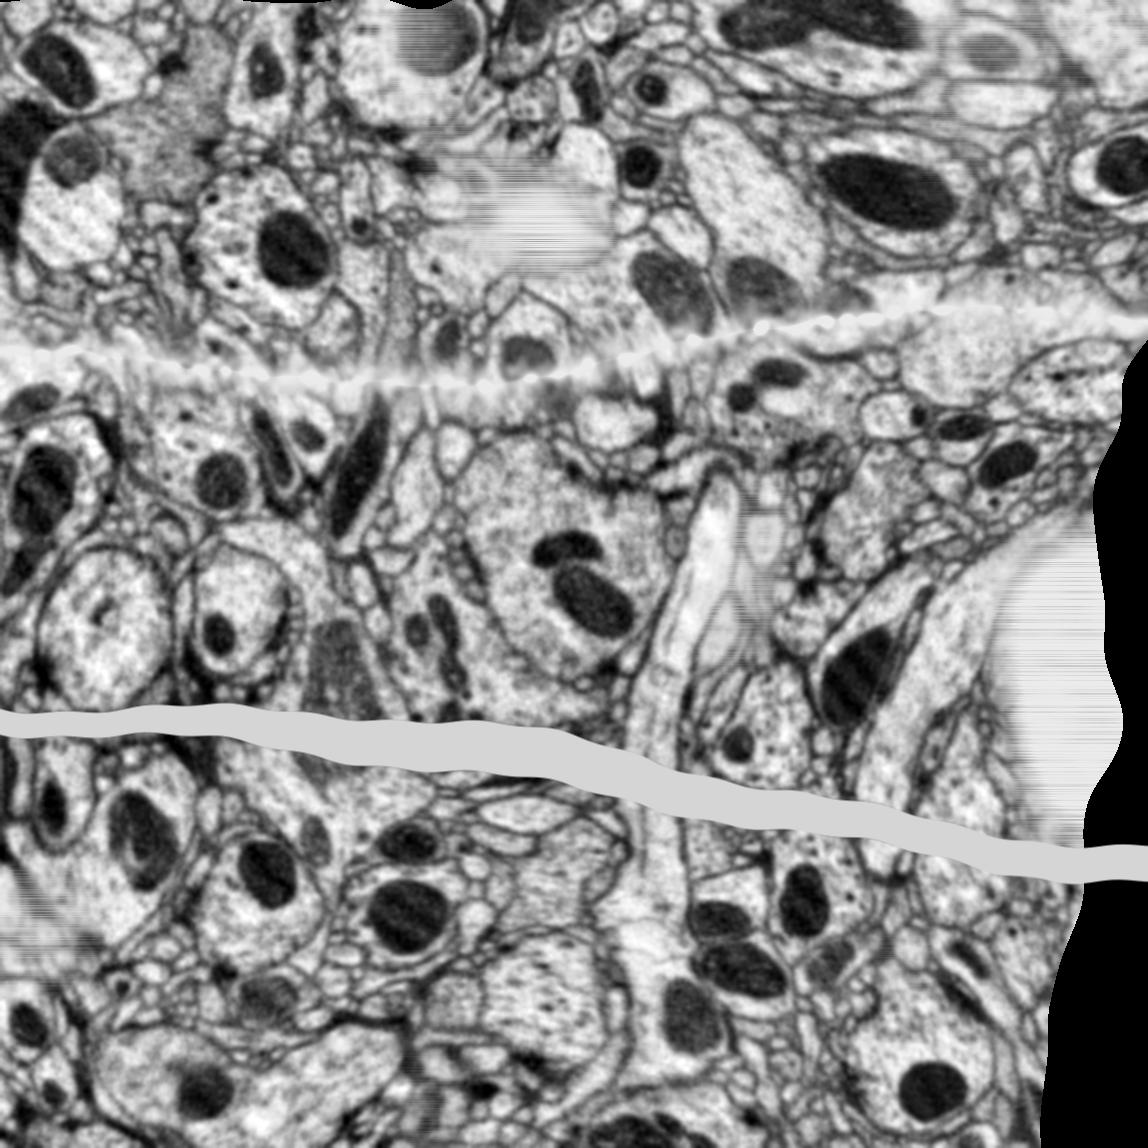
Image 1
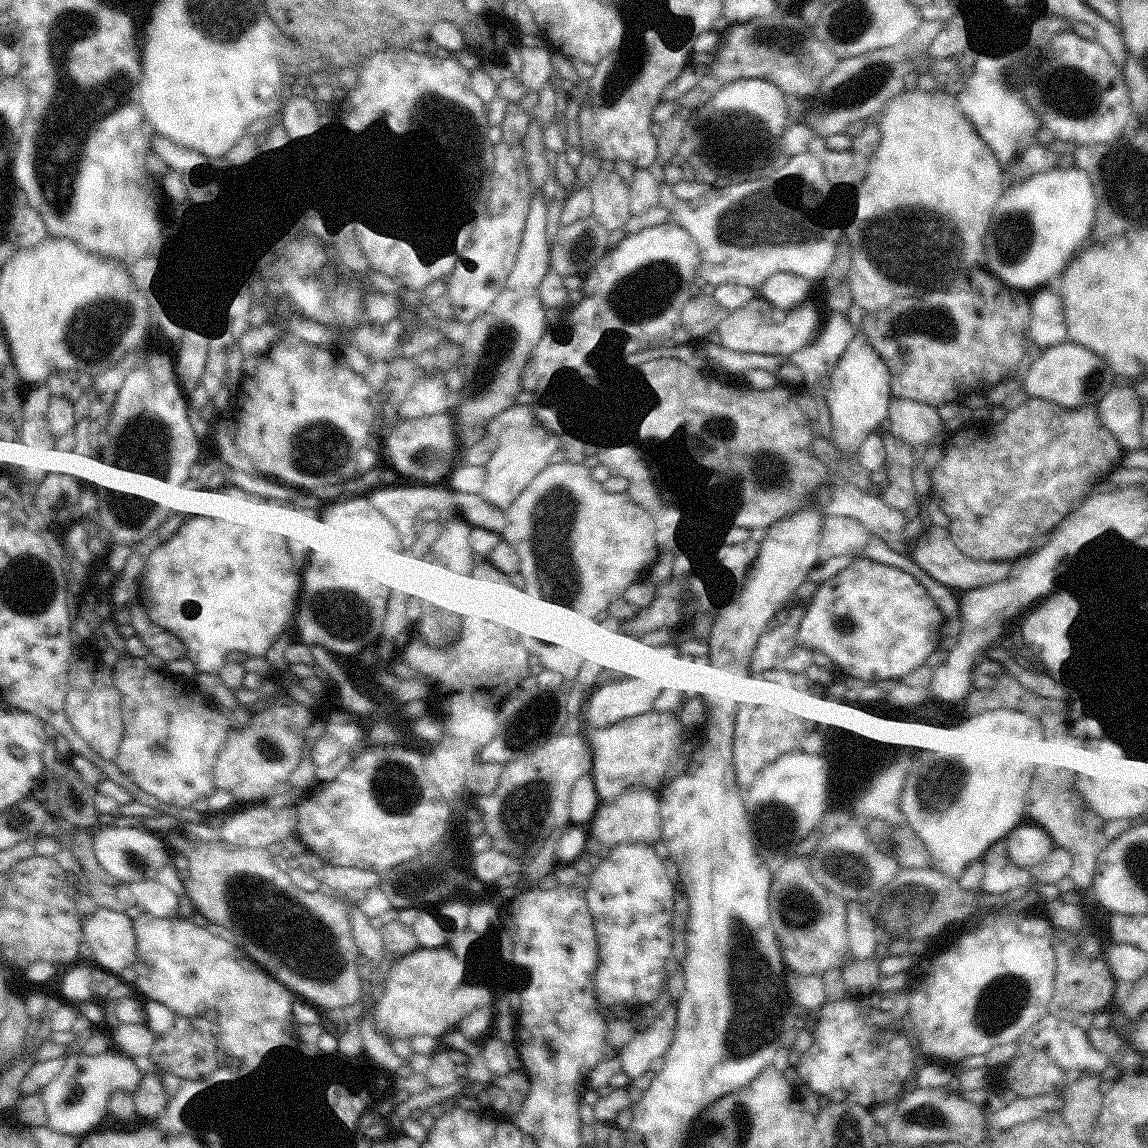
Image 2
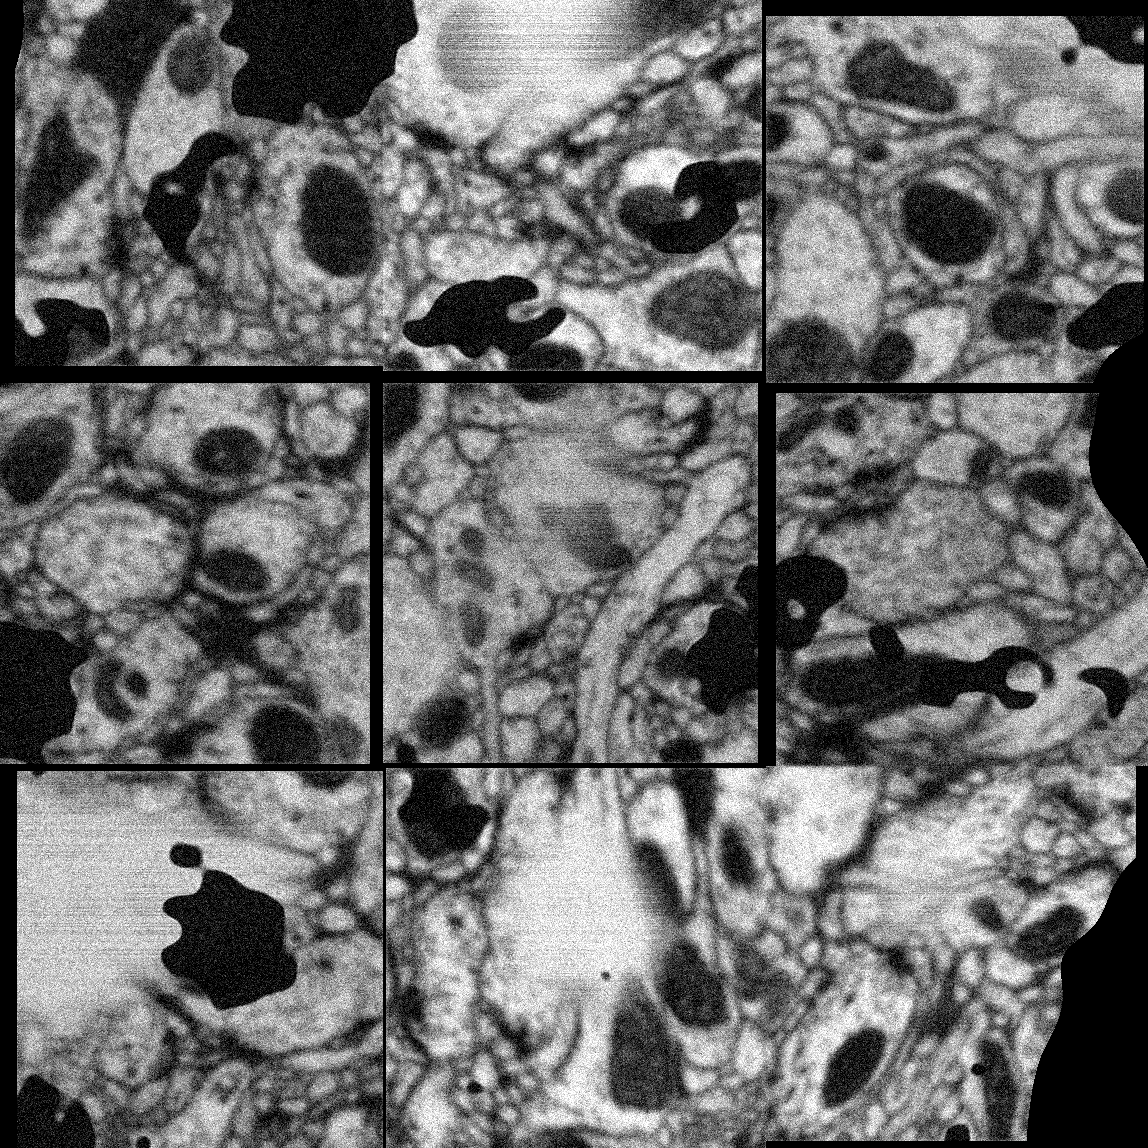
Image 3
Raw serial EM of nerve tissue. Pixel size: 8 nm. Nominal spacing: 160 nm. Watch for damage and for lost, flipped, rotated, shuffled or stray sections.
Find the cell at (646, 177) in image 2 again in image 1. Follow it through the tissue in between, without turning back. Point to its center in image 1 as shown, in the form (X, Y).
(496, 299)

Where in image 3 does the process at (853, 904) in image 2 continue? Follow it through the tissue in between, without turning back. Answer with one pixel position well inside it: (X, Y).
(751, 1055)

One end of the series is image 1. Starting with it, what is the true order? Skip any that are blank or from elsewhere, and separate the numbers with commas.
1, 3, 2

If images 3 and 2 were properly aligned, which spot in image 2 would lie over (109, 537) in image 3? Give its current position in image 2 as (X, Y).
(211, 576)

